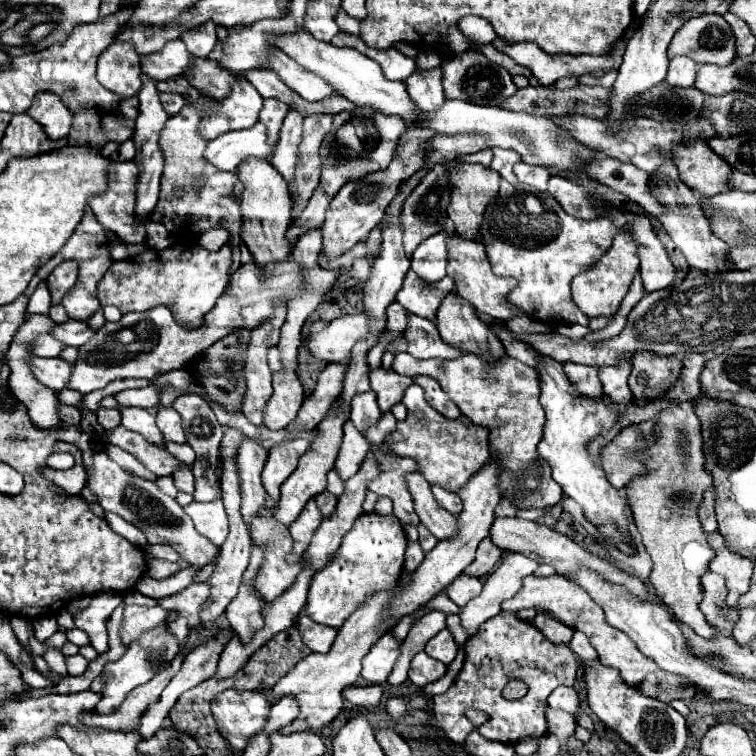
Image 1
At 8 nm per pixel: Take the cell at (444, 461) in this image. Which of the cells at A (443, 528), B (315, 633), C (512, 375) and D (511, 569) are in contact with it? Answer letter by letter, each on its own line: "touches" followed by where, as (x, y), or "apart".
A: touches (424, 477)
B: apart
C: touches (481, 426)
D: apart

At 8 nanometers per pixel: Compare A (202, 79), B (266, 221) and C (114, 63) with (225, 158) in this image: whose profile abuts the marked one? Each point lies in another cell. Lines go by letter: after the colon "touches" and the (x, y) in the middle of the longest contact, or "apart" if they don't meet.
A: apart
B: touches (250, 158)
C: apart

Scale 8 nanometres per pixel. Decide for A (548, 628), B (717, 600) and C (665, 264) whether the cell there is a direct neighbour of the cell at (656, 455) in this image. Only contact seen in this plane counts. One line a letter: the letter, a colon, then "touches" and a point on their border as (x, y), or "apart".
A: apart
B: touches (701, 601)
C: apart

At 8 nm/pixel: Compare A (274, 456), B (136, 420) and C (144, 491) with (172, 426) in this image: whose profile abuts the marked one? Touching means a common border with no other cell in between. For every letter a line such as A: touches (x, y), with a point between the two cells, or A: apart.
A: apart
B: touches (157, 425)
C: apart

